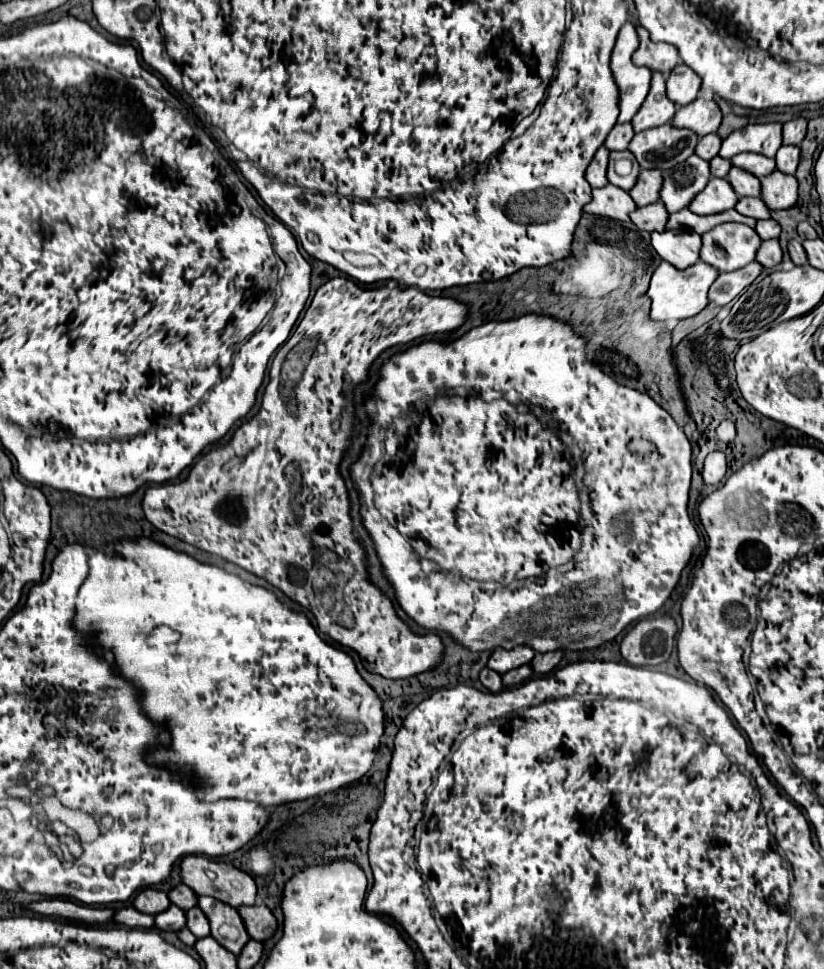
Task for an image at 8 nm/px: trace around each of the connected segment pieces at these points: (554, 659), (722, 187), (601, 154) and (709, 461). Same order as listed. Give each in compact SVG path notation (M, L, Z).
M552 651L552 653L536 653L534 659L530 661L530 667L536 675L546 675L554 671L558 661L562 659L562 651Z
M712 177L706 189L694 197L694 203L690 203L688 209L696 215L714 215L732 209L736 203L738 195L734 195L730 183L726 183L726 179Z
M600 147L592 159L592 163L586 169L586 181L590 183L590 187L606 187L608 179L606 179L606 167L608 167L608 149Z
M714 451L706 457L704 461L704 471L702 471L702 477L704 477L704 483L710 485L710 487L718 487L722 483L726 475L726 457L722 451Z

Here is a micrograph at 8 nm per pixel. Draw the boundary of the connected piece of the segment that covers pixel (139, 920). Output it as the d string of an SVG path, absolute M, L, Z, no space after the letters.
M122 907L118 911L114 911L112 917L116 923L132 927L132 929L152 929L154 927L154 917L136 911L134 907Z

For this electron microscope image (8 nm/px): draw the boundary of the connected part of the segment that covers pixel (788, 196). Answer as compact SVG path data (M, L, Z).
M780 171L770 173L762 183L762 199L770 211L790 209L798 201L798 181L792 175L782 175Z

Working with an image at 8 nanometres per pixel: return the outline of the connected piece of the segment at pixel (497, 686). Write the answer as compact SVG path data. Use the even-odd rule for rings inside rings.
M490 669L480 671L480 683L482 683L488 691L492 691L492 693L502 691L502 679L500 679L500 675L498 675L496 671L490 671Z

